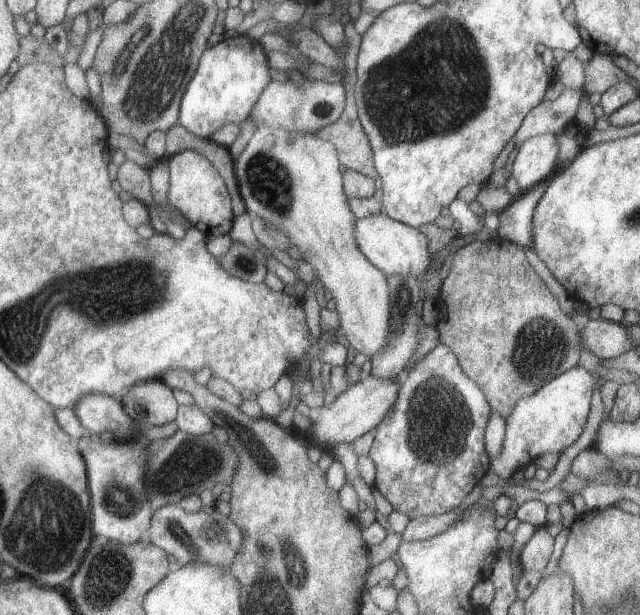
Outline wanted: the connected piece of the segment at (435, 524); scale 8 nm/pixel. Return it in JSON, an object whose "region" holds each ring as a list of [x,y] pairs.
{"region":[[[464,510],[450,511],[441,515],[412,519],[408,530],[402,535],[403,540],[422,542],[432,540],[438,534],[446,532],[454,522],[464,516]]]}

